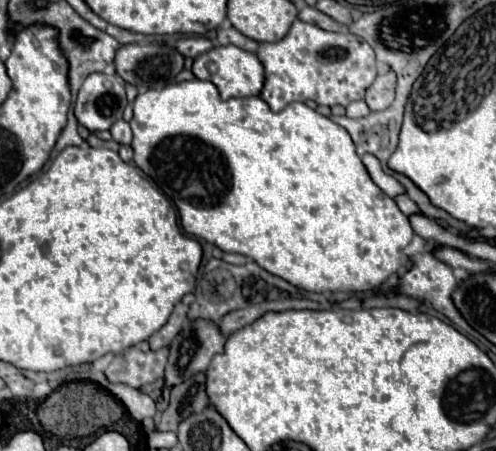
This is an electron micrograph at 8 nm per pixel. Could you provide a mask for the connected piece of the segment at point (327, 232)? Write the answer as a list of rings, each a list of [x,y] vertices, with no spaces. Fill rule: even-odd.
[[[182,81],[166,85],[164,89],[148,89],[134,99],[134,117],[130,121],[132,127],[132,149],[134,163],[168,195],[180,213],[182,229],[194,237],[206,239],[214,243],[222,251],[234,251],[254,259],[262,269],[282,277],[284,281],[306,289],[306,291],[370,291],[382,285],[392,273],[398,271],[400,265],[408,261],[404,247],[412,241],[412,227],[408,217],[398,209],[396,201],[386,197],[384,191],[370,179],[364,163],[360,161],[356,147],[348,135],[348,131],[336,125],[332,119],[320,115],[316,109],[310,109],[304,103],[290,103],[280,113],[270,111],[268,103],[262,97],[242,97],[242,99],[222,99],[216,85],[212,81]]]

